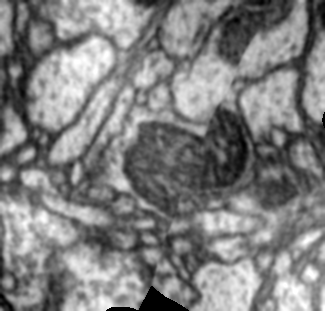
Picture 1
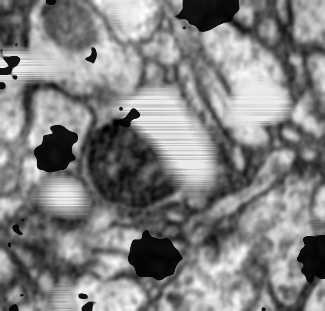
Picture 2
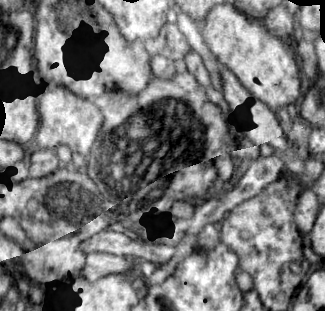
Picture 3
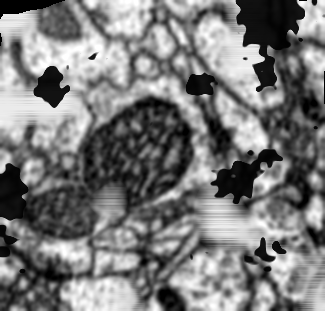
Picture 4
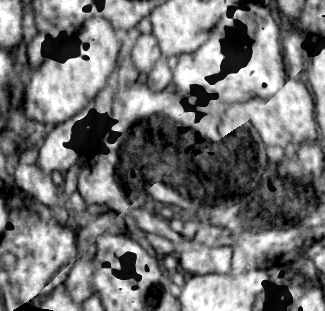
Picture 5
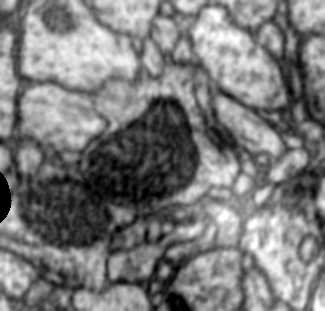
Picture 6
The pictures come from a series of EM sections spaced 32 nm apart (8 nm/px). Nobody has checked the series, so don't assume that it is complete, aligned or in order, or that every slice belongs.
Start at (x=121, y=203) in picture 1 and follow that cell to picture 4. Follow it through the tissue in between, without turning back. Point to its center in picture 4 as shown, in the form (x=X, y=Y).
(x=193, y=201)

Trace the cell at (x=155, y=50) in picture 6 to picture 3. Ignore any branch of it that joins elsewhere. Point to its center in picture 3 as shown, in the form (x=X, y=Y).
(x=161, y=68)

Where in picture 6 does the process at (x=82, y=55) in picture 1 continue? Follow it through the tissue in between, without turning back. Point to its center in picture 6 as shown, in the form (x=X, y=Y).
(x=243, y=72)

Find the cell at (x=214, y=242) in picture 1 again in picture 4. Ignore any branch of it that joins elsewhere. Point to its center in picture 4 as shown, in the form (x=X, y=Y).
(x=103, y=262)

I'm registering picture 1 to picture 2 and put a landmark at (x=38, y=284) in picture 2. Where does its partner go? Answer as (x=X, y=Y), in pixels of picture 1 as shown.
(x=289, y=265)

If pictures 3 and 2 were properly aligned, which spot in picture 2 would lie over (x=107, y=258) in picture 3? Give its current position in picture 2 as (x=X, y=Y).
(x=120, y=257)

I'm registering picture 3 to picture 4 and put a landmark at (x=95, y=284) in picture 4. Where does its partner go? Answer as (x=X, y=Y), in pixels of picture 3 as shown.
(x=92, y=288)

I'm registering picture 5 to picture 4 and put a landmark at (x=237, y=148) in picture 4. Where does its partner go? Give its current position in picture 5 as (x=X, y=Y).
(x=71, y=163)

